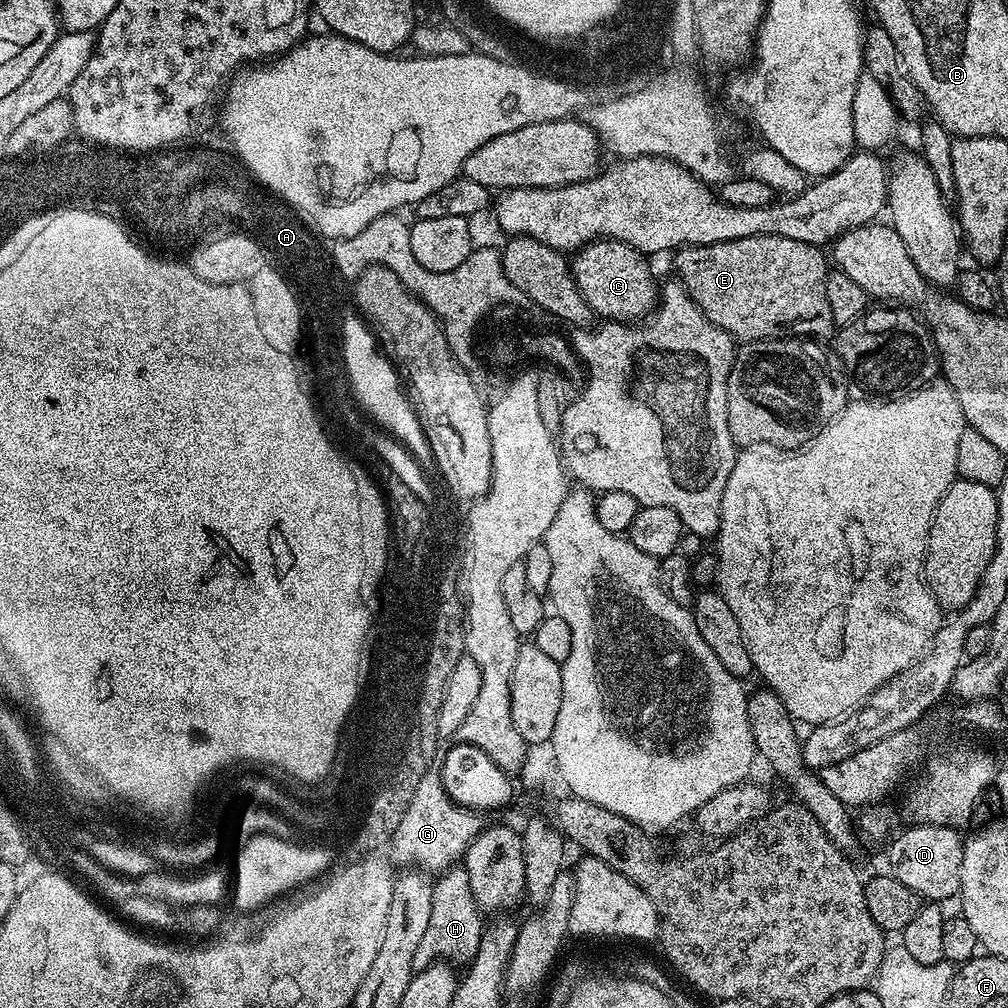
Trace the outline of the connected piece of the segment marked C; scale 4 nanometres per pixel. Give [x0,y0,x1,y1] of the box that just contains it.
[572,240,658,322]

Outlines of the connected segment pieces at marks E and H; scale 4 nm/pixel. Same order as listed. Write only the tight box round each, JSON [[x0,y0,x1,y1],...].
[[675,236,834,342],[413,866,485,970]]

